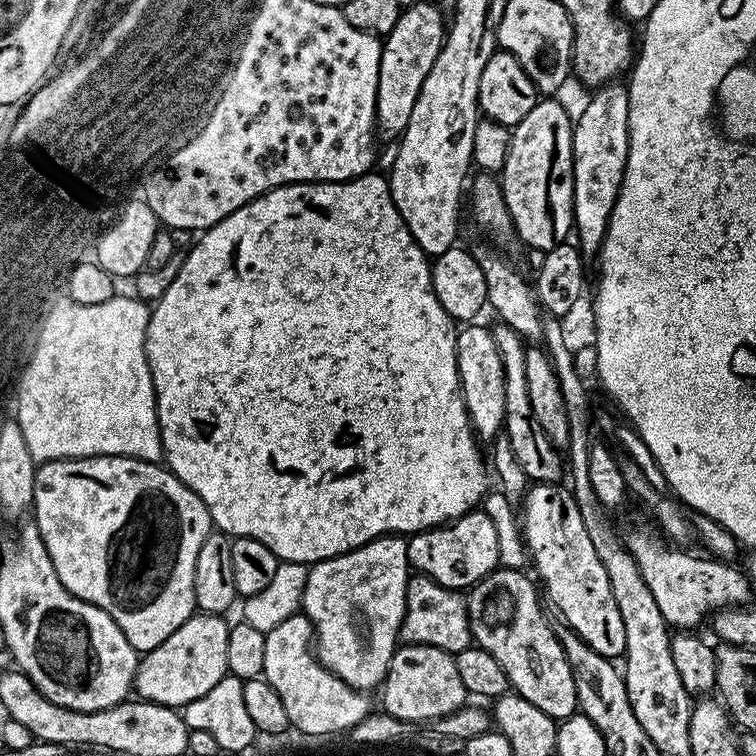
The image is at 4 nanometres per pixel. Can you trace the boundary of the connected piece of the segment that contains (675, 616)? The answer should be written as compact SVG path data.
M636 528L626 536L628 552L636 559L638 570L650 588L654 601L661 610L662 618L672 630L696 630L700 623L707 621L717 610L733 606L744 606L749 603L752 596L753 581L749 580L743 571L735 568L736 564L725 562L717 558L709 558L707 555L691 556L676 546L669 546L655 531L647 532L644 528Z

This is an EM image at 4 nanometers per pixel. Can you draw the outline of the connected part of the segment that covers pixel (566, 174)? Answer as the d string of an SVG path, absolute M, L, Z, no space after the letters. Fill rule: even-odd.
M542 98L537 101L537 104L526 117L522 118L521 122L511 129L510 149L507 150L506 162L500 171L500 181L503 186L503 197L506 198L507 209L510 210L513 231L518 240L522 240L522 244L534 249L542 249L548 251L558 244L563 244L571 235L573 229L573 154L572 154L572 129L574 122L572 116L558 102L556 98Z

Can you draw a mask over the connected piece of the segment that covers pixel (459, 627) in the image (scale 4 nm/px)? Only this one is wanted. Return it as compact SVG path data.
M409 575L406 590L406 614L400 627L400 640L404 644L425 644L450 653L466 650L472 643L468 625L468 601L455 588L444 588L429 576Z

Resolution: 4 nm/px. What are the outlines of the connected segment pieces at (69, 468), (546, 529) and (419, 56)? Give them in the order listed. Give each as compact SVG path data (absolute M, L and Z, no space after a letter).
M82 456L70 460L45 460L36 469L31 511L36 512L34 523L42 534L42 542L50 554L50 562L54 562L58 582L62 582L62 586L66 586L70 594L106 610L106 614L114 618L122 634L126 634L126 642L134 646L137 654L162 646L162 642L166 642L166 638L170 638L170 634L174 634L174 630L178 630L178 626L182 626L182 622L186 622L197 611L194 598L194 562L198 562L198 550L202 550L202 542L213 531L214 525L202 498L198 498L198 494L187 488L167 467L151 460L135 460L133 456Z
M557 482L555 484L538 484L533 483L531 487L529 487L528 491L524 493L524 498L522 501L522 509L524 508L524 540L528 543L528 552L532 555L532 560L536 563L536 572L535 575L538 577L540 575L539 583L542 585L544 583L543 591L546 593L548 591L548 596L550 599L551 607L557 608L560 612L561 616L564 618L565 624L569 624L572 627L573 632L576 635L582 638L582 642L586 642L586 646L590 646L593 648L596 653L600 656L607 656L609 658L618 658L623 657L627 650L626 648L626 631L625 631L625 623L622 622L622 615L618 612L618 605L614 602L613 591L610 586L610 579L608 579L606 574L606 569L602 566L602 562L598 560L597 551L594 550L593 543L590 542L589 535L586 534L586 529L582 524L582 517L578 510L578 504L575 502L572 497L571 491L567 487L563 488L563 483Z
M415 2L401 11L394 30L383 37L374 121L375 131L379 135L381 132L386 139L395 141L406 130L406 122L410 122L414 102L418 102L418 90L422 90L422 82L426 82L426 74L430 74L434 58L438 58L445 35L446 16L439 3Z

